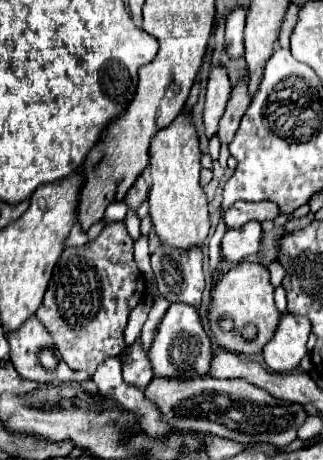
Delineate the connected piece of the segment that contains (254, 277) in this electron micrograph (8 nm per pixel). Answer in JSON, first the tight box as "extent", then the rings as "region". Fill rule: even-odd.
{"extent":[208,262,280,354],"region":[[[238,262],[228,272],[224,272],[212,288],[212,300],[208,306],[208,320],[210,320],[210,328],[212,328],[212,334],[218,342],[218,346],[222,346],[224,350],[238,352],[238,354],[260,354],[264,344],[274,336],[278,320],[280,320],[280,312],[274,306],[274,286],[270,284],[268,270],[262,264]],[[222,314],[228,314],[234,318],[234,330],[232,332],[222,332],[218,328],[218,318]],[[246,324],[258,326],[258,338],[254,342],[244,342],[240,336],[240,330]]]}

